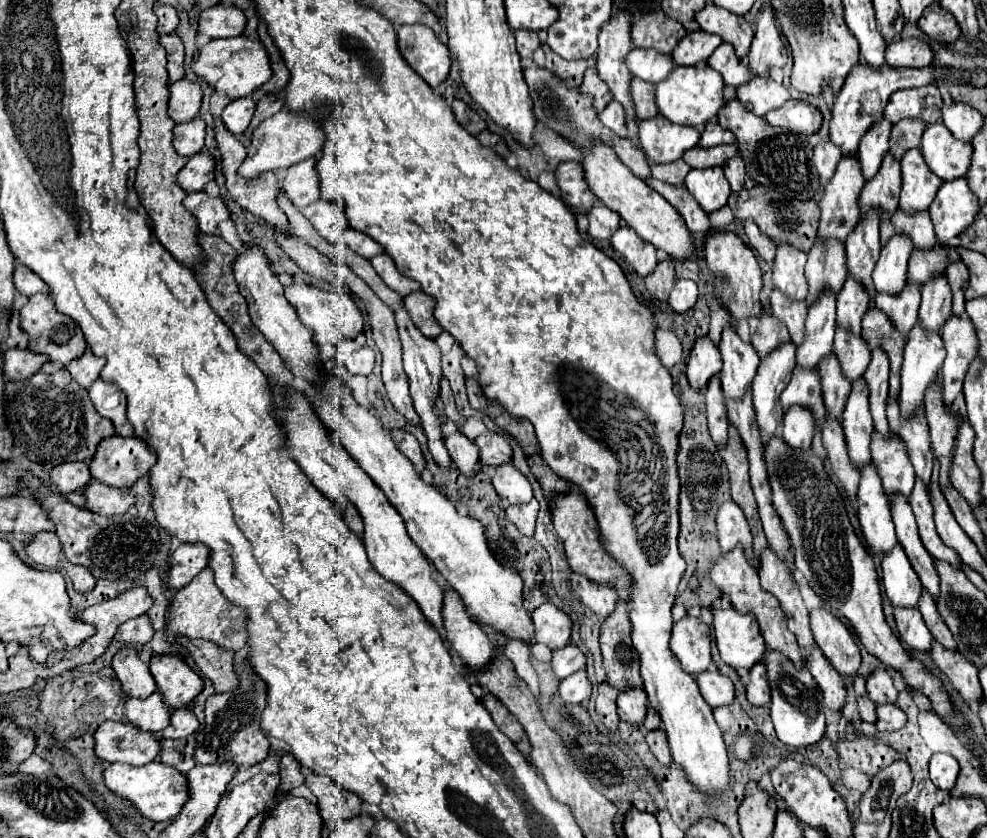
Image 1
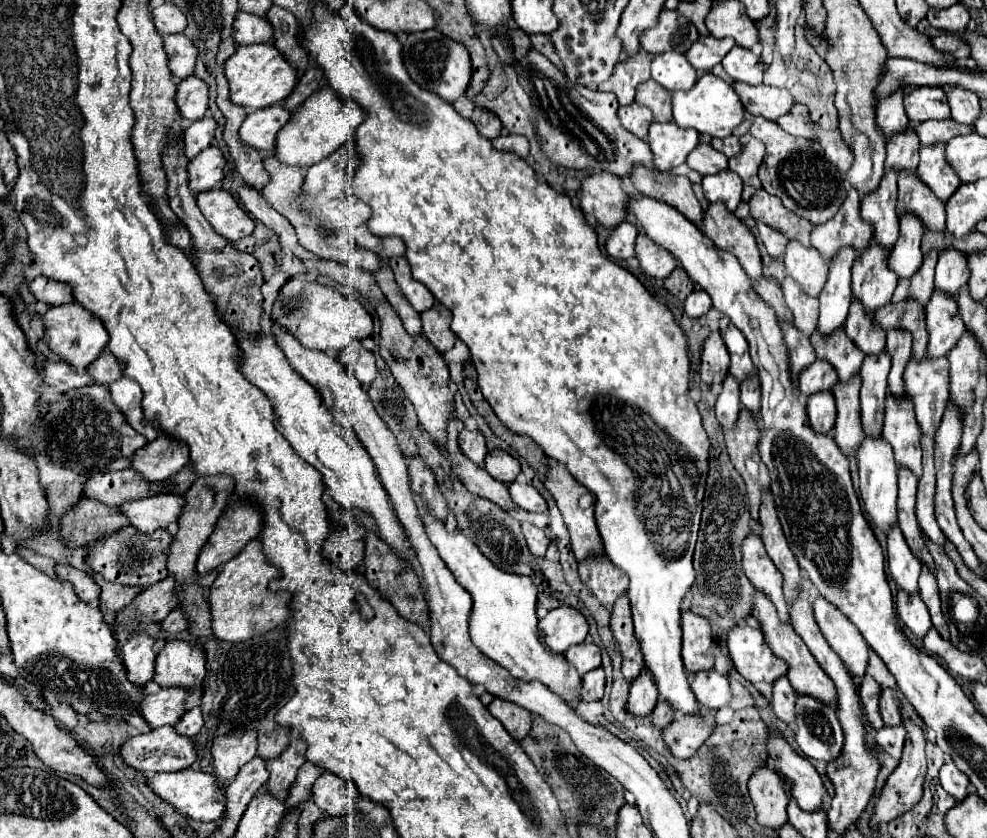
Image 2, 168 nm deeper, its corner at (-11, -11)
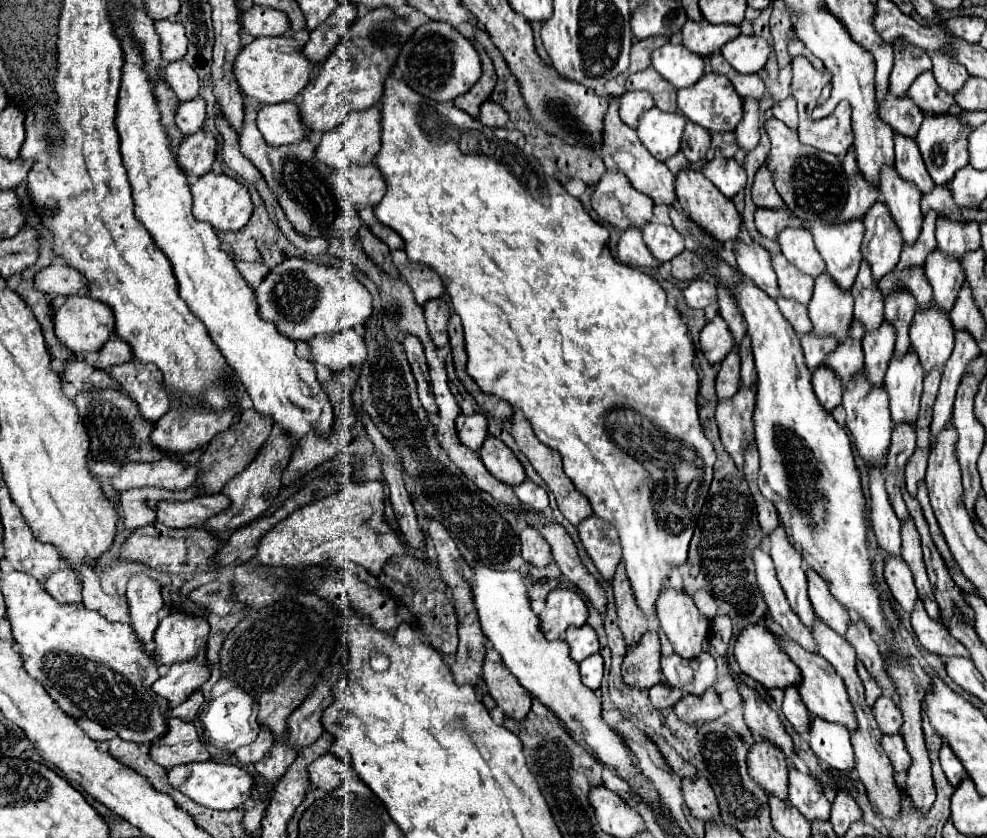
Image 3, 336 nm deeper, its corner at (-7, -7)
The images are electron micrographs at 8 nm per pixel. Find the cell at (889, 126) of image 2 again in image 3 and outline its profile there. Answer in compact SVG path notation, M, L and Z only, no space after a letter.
M895 49L895 67L891 71L891 79L889 79L889 95L893 97L903 97L907 93L907 89L911 87L911 83L925 71L931 69L931 59L923 53L919 53L919 49Z

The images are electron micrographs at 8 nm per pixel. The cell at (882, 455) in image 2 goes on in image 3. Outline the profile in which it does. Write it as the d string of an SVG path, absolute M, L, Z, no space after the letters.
M863 373L859 375L859 381L843 393L843 407L847 411L847 427L855 439L855 449L863 463L867 467L881 467L885 471L885 459L887 459L887 449L891 445L891 415L887 409L887 393L883 393L883 387L871 389L867 381L863 381Z

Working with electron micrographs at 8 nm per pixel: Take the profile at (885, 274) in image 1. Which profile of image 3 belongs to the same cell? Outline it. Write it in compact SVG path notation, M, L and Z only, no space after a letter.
M887 169L887 173L883 173L883 197L887 197L887 207L897 229L901 231L903 243L913 245L921 233L923 223L919 191L915 185L899 181L899 175L895 175L893 169Z

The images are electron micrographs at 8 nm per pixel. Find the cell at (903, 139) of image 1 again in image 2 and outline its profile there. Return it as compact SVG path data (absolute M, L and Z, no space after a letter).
M943 119L943 121L925 121L917 125L917 133L923 145L935 145L935 143L947 143L955 135L967 135L971 133L971 125L959 125L957 121Z

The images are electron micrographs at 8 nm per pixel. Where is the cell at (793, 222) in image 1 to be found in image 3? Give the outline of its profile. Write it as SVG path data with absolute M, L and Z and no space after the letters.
M763 165L757 175L755 175L755 181L753 181L753 189L751 189L751 199L757 207L763 207L763 209L787 209L787 205L783 203L783 199L779 197L777 189L771 185L771 175L767 173L767 167Z

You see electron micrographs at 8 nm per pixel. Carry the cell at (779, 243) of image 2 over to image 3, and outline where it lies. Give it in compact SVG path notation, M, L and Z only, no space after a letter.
M757 209L755 211L755 227L767 239L777 239L779 233L787 227L799 227L801 221L793 213L779 213L771 209Z

